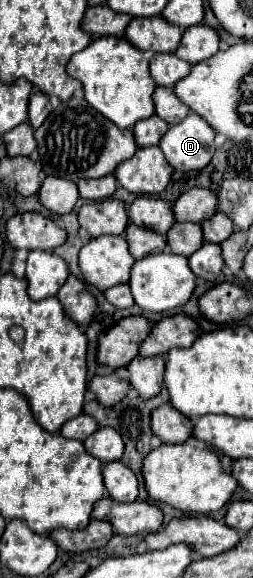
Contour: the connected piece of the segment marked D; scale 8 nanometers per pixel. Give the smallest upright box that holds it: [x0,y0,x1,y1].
[159,112,215,172]

